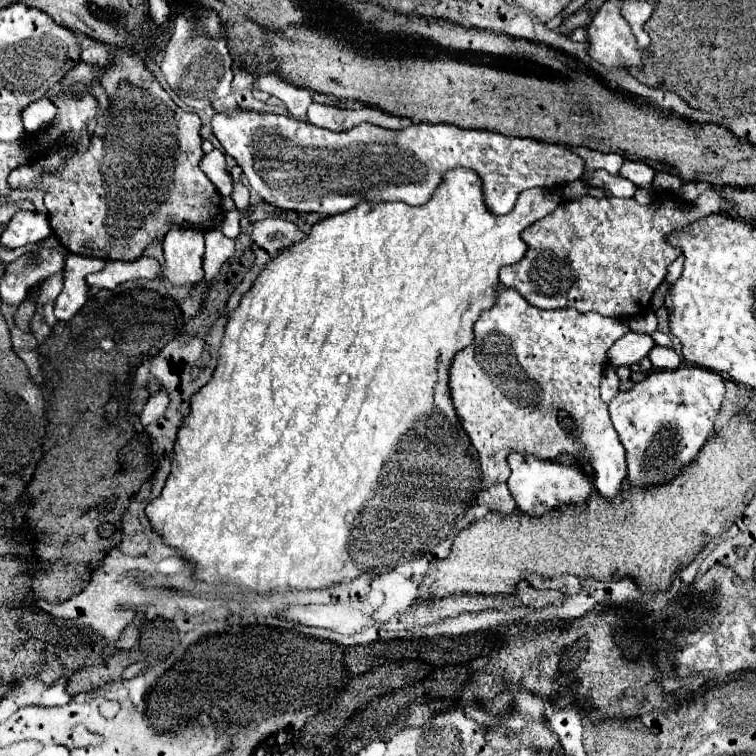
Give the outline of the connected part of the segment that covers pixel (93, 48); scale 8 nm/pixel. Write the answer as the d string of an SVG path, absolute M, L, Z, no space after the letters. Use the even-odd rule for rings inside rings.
M93 41L93 44L82 50L80 55L81 61L103 67L111 63L113 55L107 51L107 46L103 43Z

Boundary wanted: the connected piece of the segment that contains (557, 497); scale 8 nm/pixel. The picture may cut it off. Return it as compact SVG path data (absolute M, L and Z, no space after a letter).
M511 452L507 460L511 466L511 476L507 480L511 496L515 498L517 508L531 516L541 516L563 504L571 504L571 502L579 504L587 500L591 492L591 482L587 480L583 468L579 470L575 464L565 464L559 460L541 460L519 452Z

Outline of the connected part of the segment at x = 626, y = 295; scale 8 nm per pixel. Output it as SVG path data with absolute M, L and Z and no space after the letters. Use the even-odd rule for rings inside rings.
M717 188L703 190L695 200L685 202L677 194L657 194L651 204L639 204L635 198L593 198L583 196L579 200L559 204L551 214L533 222L523 230L527 240L527 254L521 262L505 266L501 270L501 284L519 292L531 306L541 310L575 308L577 312L599 312L617 320L627 320L633 316L645 316L651 308L651 296L657 286L665 280L669 264L681 254L679 248L669 244L669 238L683 230L687 224L709 216L713 212L723 212L733 208L733 204L721 196Z

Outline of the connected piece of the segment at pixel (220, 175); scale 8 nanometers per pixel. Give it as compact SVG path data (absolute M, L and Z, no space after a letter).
M211 150L209 154L205 154L201 160L201 170L215 184L215 188L219 190L221 196L229 196L231 194L233 182L231 182L229 174L227 174L225 156L221 154L221 150Z

